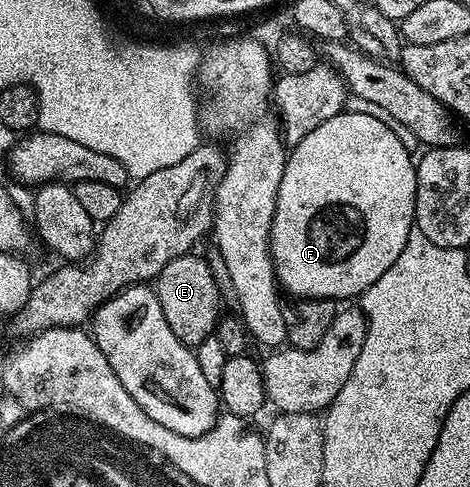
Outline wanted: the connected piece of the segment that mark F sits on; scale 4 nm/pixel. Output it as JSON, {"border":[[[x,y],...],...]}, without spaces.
{"border":[[[343,111],[327,119],[327,123],[319,123],[319,127],[315,127],[315,131],[307,135],[307,139],[303,139],[288,150],[283,179],[279,183],[275,215],[269,232],[269,254],[273,257],[273,270],[277,272],[280,288],[293,297],[314,297],[338,303],[344,302],[344,297],[360,298],[361,294],[367,291],[367,287],[371,287],[371,283],[375,283],[375,279],[379,279],[379,275],[383,275],[383,271],[387,271],[387,267],[391,267],[391,263],[399,259],[399,254],[403,252],[407,239],[415,232],[413,216],[415,215],[416,186],[417,167],[414,154],[407,147],[403,147],[403,143],[395,132],[391,131],[385,123],[379,123],[375,115],[359,115]]]}

